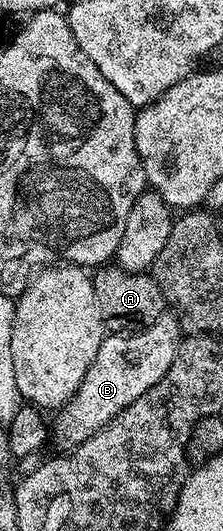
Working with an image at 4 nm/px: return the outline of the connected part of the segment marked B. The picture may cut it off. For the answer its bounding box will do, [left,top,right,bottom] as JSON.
[53,311,180,450]

